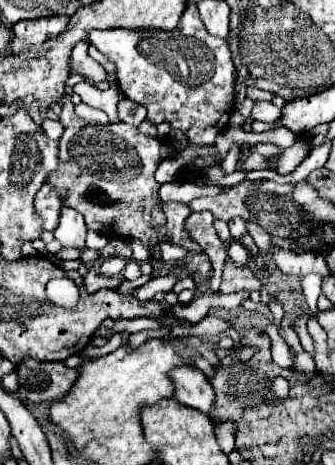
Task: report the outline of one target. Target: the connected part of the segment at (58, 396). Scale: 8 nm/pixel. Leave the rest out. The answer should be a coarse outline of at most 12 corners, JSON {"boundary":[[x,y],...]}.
{"boundary":[[27,359],[17,365],[19,399],[61,401],[79,371]]}

